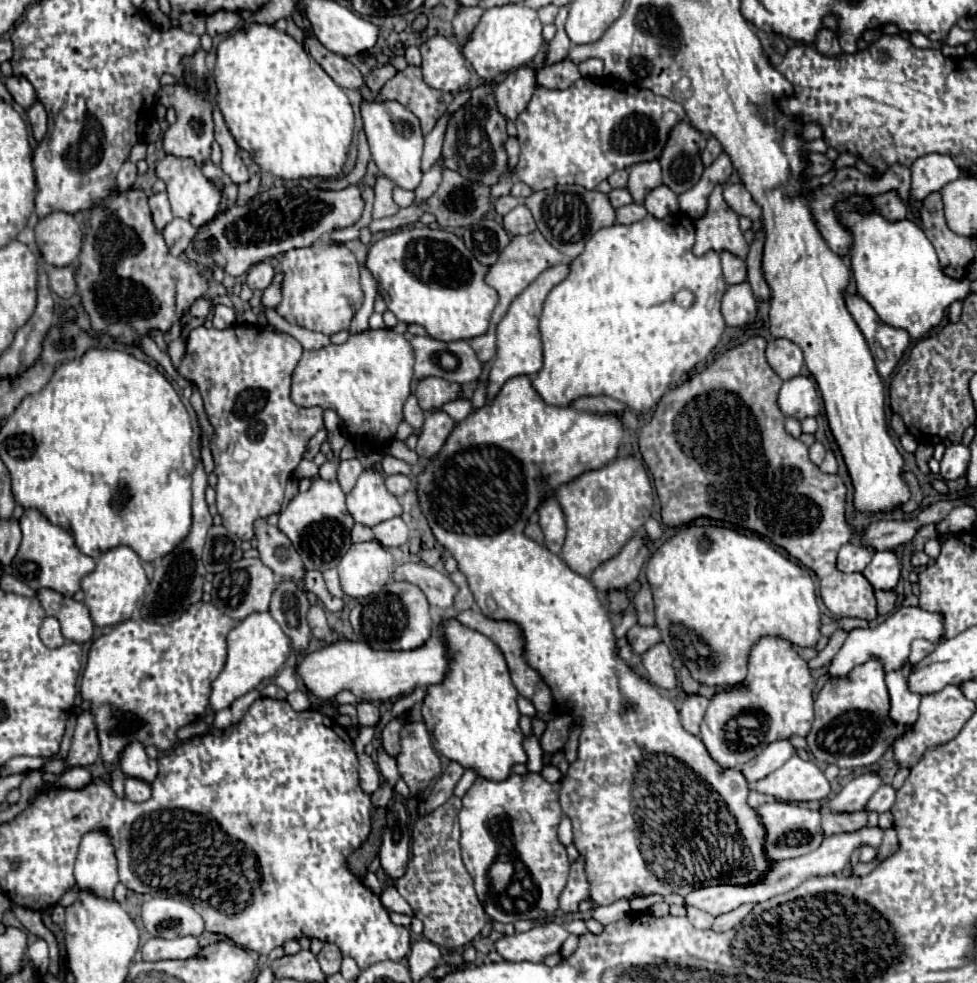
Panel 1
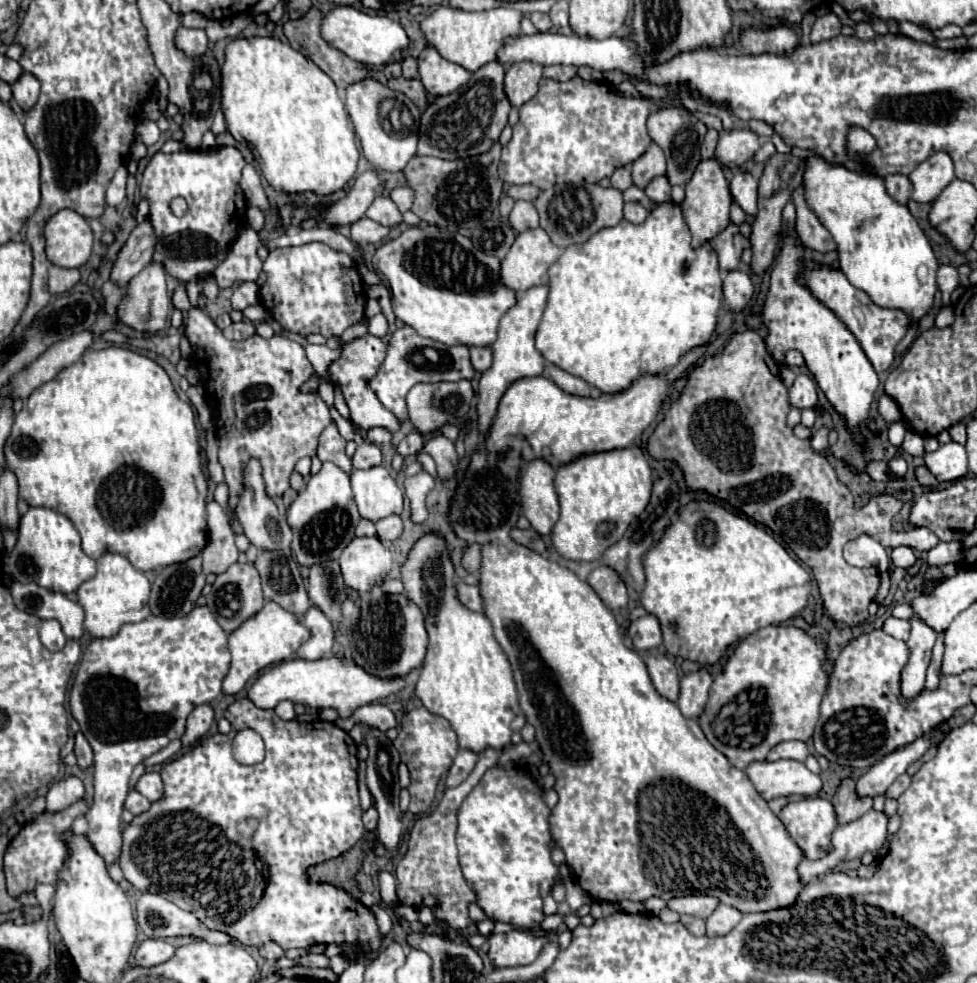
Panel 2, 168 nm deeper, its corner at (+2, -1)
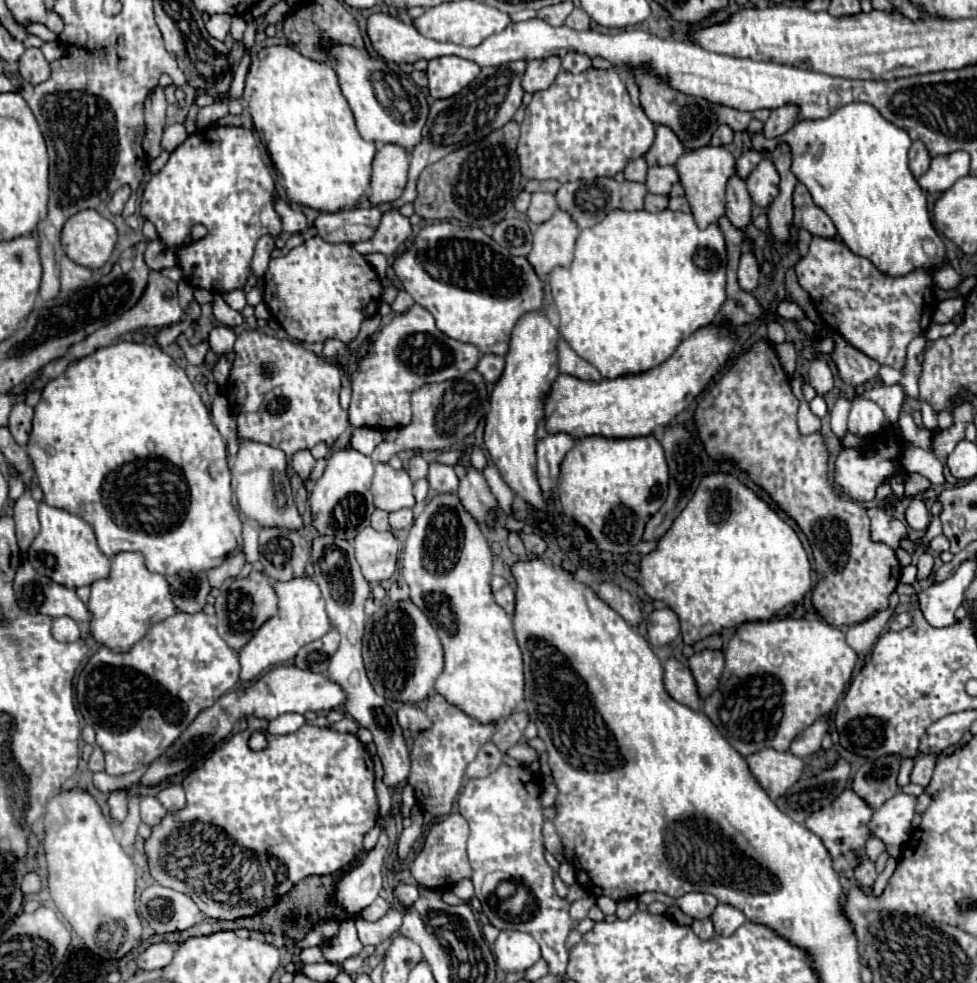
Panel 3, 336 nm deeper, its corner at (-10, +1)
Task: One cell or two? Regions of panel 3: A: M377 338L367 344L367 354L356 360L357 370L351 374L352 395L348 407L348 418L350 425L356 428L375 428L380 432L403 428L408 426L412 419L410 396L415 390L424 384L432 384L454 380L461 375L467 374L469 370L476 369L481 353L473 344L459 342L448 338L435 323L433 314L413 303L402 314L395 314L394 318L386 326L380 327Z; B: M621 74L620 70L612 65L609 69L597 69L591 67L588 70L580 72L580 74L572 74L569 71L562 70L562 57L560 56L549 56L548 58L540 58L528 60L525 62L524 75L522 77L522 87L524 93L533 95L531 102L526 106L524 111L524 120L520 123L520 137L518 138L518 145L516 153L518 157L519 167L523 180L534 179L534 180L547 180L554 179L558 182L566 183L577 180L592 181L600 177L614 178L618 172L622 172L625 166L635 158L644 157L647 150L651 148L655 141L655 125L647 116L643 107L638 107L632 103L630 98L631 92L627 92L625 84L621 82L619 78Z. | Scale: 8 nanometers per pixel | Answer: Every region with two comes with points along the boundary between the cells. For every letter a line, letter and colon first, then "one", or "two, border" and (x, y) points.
A: one
B: two, border (561, 68), (545, 89), (535, 91), (532, 94)

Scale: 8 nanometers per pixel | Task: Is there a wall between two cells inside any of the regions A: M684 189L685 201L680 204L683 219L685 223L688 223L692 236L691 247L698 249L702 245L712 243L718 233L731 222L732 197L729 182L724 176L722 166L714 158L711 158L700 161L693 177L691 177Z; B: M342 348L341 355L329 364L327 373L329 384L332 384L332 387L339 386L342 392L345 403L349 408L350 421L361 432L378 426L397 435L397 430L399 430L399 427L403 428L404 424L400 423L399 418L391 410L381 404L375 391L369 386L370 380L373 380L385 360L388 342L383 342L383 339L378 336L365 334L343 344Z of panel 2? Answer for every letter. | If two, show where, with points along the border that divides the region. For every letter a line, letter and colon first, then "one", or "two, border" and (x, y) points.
A: one
B: one

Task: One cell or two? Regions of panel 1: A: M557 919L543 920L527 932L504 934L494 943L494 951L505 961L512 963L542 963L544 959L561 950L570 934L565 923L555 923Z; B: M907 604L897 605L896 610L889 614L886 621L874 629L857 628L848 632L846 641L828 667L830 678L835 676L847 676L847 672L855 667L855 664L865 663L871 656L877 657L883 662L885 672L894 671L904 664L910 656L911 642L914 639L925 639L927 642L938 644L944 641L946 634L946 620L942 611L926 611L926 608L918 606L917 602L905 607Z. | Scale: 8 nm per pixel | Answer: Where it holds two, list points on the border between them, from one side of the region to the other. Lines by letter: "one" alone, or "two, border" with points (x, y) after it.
A: one
B: one

